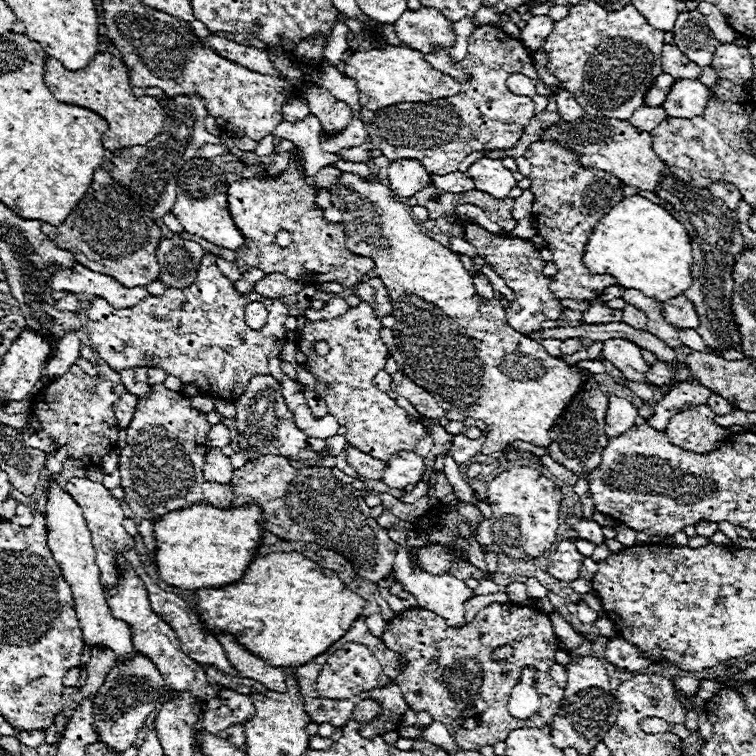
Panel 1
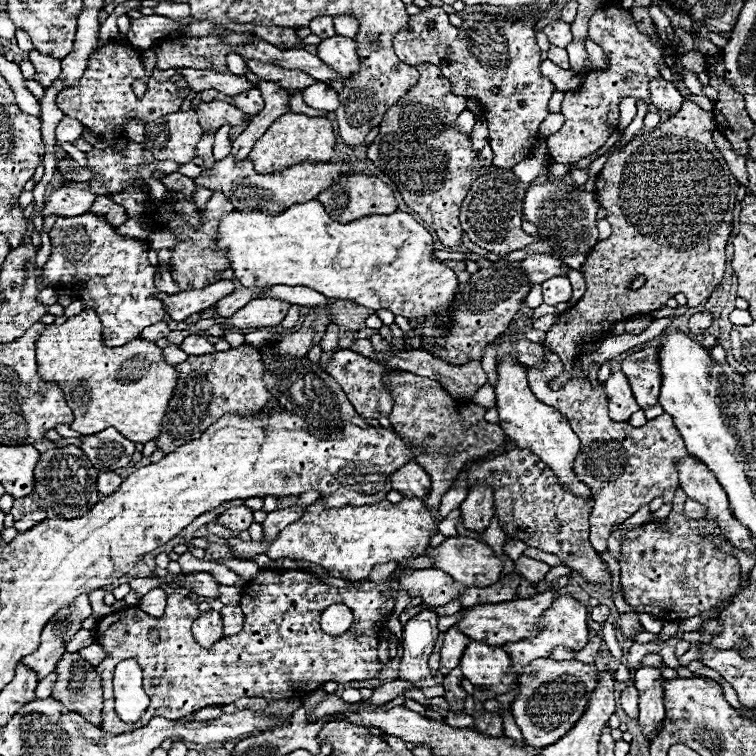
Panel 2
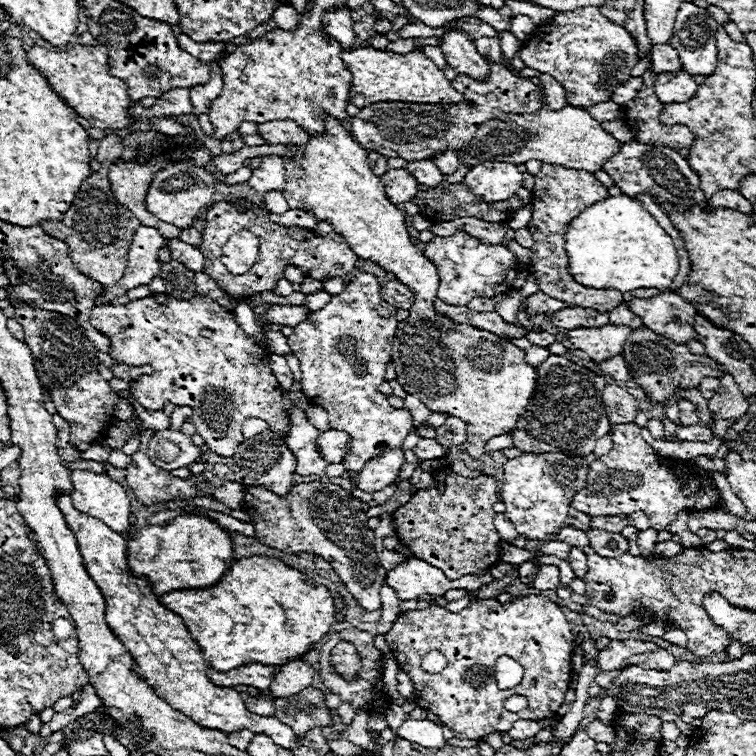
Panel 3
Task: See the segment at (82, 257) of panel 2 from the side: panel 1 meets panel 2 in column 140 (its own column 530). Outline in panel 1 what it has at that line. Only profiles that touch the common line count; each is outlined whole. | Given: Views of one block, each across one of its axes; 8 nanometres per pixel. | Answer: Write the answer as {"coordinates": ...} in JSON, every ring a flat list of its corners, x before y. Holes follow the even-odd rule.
{"coordinates":[[470,224,464,234,466,242,478,248,478,256,484,258,492,270,510,286,518,298,510,302,510,308,506,310,506,322,520,334,528,334,530,330,540,330,544,320,558,320,562,306,560,302,552,296,548,288,548,278,542,274,544,260,540,258,540,250,530,242,530,240,520,240,520,238,502,238,496,236,478,224]]}

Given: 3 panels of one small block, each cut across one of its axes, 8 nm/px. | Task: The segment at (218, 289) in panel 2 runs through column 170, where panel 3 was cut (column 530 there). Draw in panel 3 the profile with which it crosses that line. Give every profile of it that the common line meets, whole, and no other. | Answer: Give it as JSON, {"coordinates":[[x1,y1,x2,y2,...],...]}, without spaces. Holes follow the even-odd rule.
{"coordinates":[[536,292,536,294,530,294,526,298,526,314,528,316,536,316,536,314,550,314,550,312,556,312,556,310,562,310,564,304,556,298,550,298,542,292]]}

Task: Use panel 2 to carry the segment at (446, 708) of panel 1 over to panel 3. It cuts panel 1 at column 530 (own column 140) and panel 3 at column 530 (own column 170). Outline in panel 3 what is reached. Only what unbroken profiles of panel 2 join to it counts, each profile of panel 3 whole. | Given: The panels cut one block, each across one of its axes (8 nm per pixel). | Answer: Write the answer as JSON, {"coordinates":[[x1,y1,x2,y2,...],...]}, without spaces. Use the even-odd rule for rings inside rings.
{"coordinates":[[518,594,508,604,498,600,470,602,456,614,440,606,410,610,396,618,390,634,392,656,414,684,414,702,438,714,460,740,482,740,492,732,508,732,518,718,554,718,570,688,572,624,566,622,558,604,544,596],[430,650,442,652,448,660,446,668,438,674,428,674,420,666,424,654],[500,656,512,656,526,668,516,688,498,688,494,664],[514,694,528,700,528,706,520,712,508,712,504,708,504,702]]}

